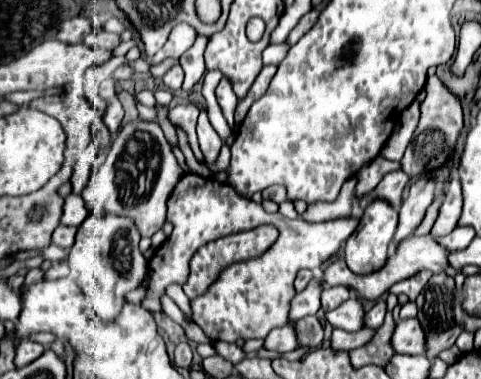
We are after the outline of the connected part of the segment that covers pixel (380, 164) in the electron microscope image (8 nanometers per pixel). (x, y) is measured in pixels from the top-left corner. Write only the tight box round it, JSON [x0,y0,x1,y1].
[356,156,402,196]

